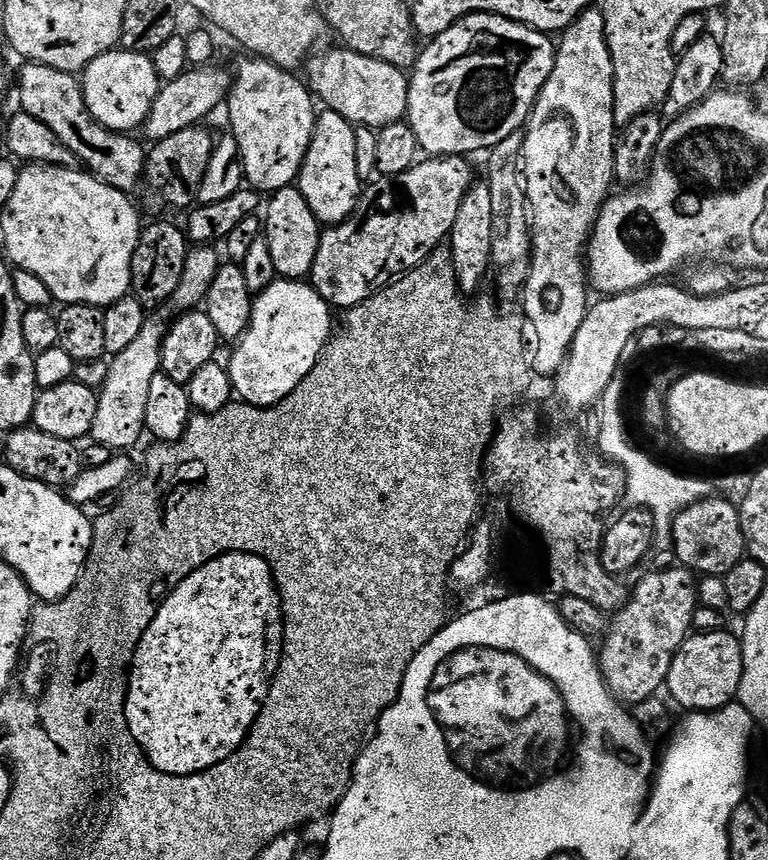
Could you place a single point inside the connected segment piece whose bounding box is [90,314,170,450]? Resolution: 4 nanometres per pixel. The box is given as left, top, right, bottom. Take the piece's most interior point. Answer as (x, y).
(121, 419)

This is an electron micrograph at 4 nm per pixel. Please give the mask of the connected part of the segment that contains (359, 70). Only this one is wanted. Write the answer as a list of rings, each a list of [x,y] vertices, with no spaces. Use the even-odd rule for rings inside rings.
[[[345,46],[337,47],[329,52],[321,51],[307,61],[306,83],[313,97],[327,111],[342,114],[342,118],[354,126],[379,130],[401,123],[408,114],[409,77],[406,72],[390,62],[363,56]]]

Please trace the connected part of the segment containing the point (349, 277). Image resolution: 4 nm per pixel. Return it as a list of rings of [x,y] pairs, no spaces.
[[[462,156],[421,159],[409,172],[380,178],[363,189],[355,212],[341,224],[325,227],[310,273],[316,293],[336,310],[357,308],[405,272],[417,268],[451,237],[458,206],[474,177]]]

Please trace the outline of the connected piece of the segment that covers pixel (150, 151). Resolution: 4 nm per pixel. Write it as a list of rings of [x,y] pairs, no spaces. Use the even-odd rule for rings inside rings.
[[[204,126],[178,130],[178,134],[170,134],[170,138],[155,141],[147,149],[144,162],[143,183],[148,184],[148,200],[156,208],[184,208],[188,210],[197,203],[200,187],[206,178],[206,170],[210,166],[212,151],[217,141],[212,140]]]

